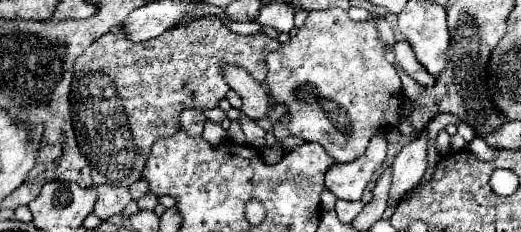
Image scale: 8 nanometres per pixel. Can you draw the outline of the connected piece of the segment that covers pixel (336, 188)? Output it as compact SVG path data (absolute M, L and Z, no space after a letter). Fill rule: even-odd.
M379 131L371 137L367 151L357 157L357 161L349 161L345 165L333 163L325 173L325 187L337 197L345 201L359 201L373 173L383 165L387 155L385 131Z

